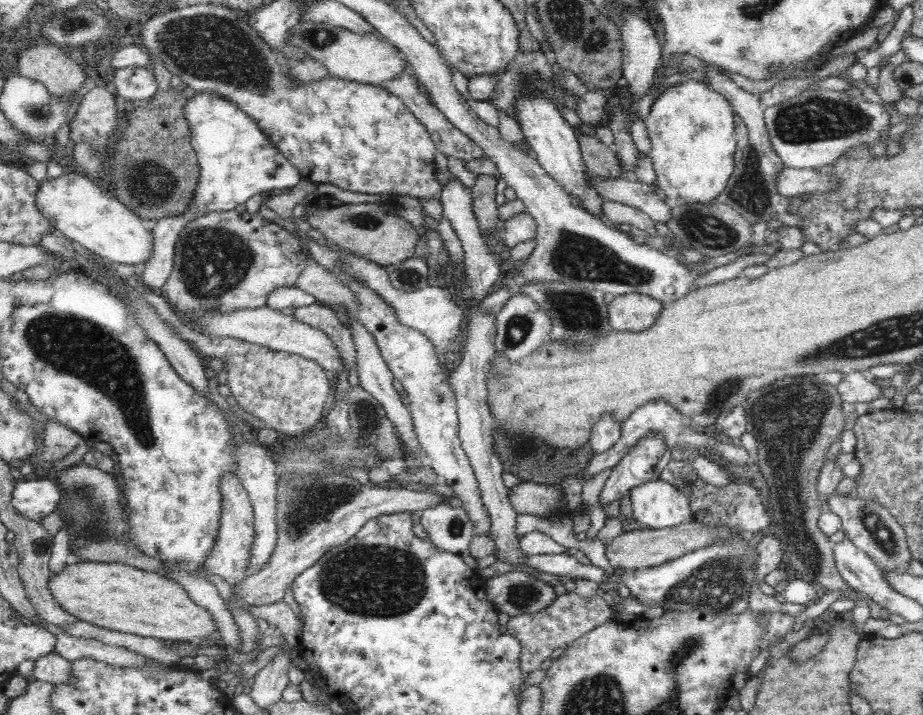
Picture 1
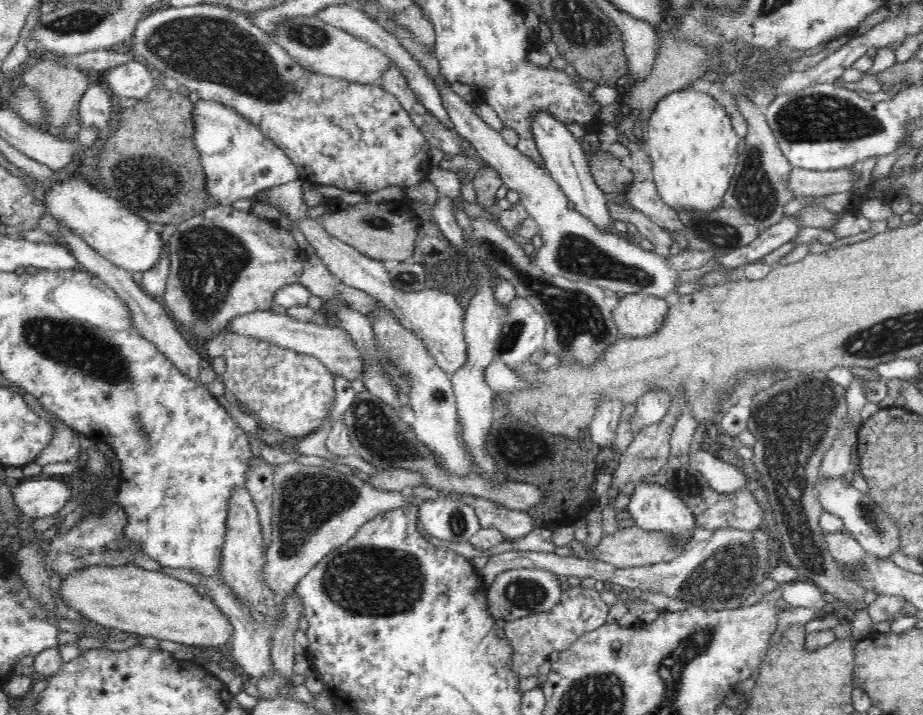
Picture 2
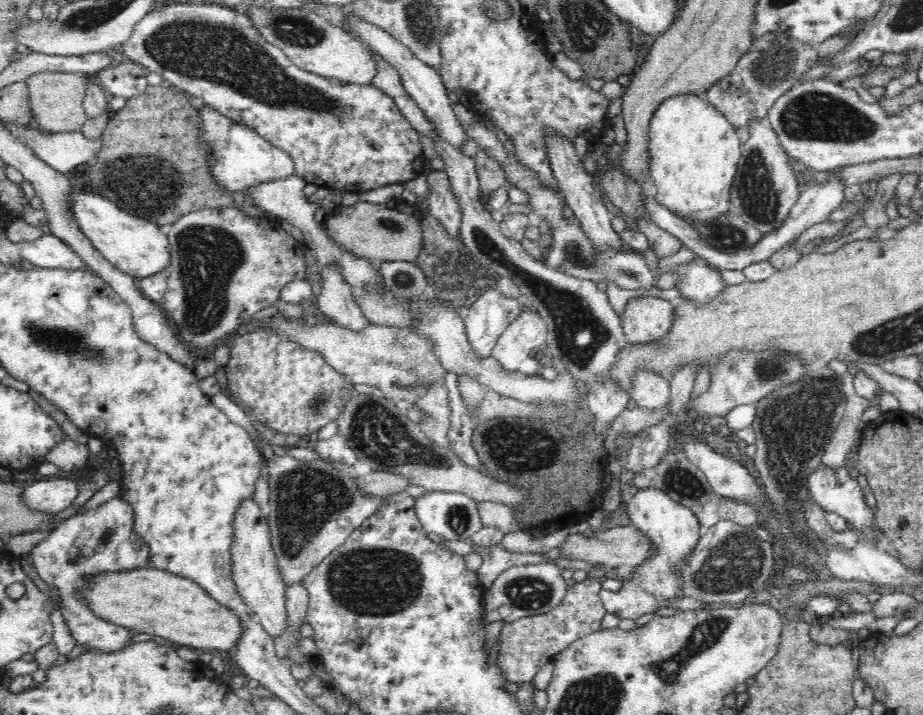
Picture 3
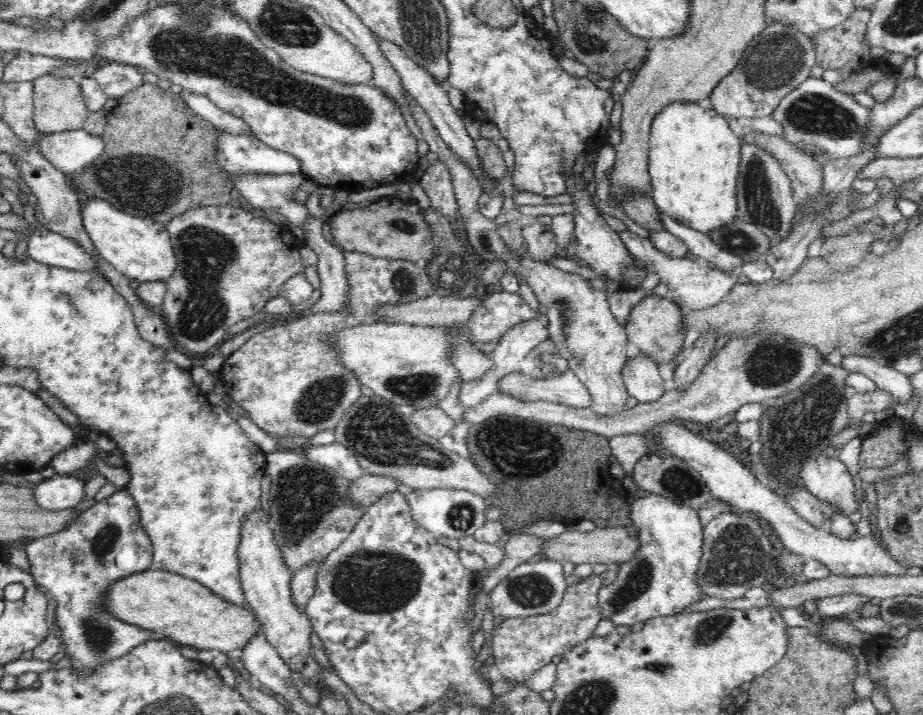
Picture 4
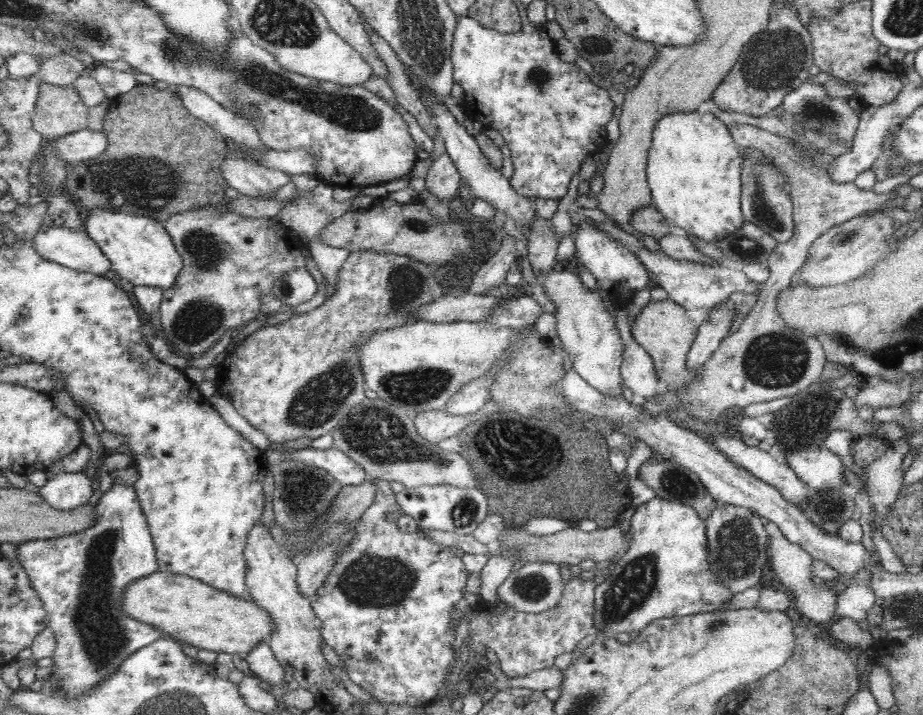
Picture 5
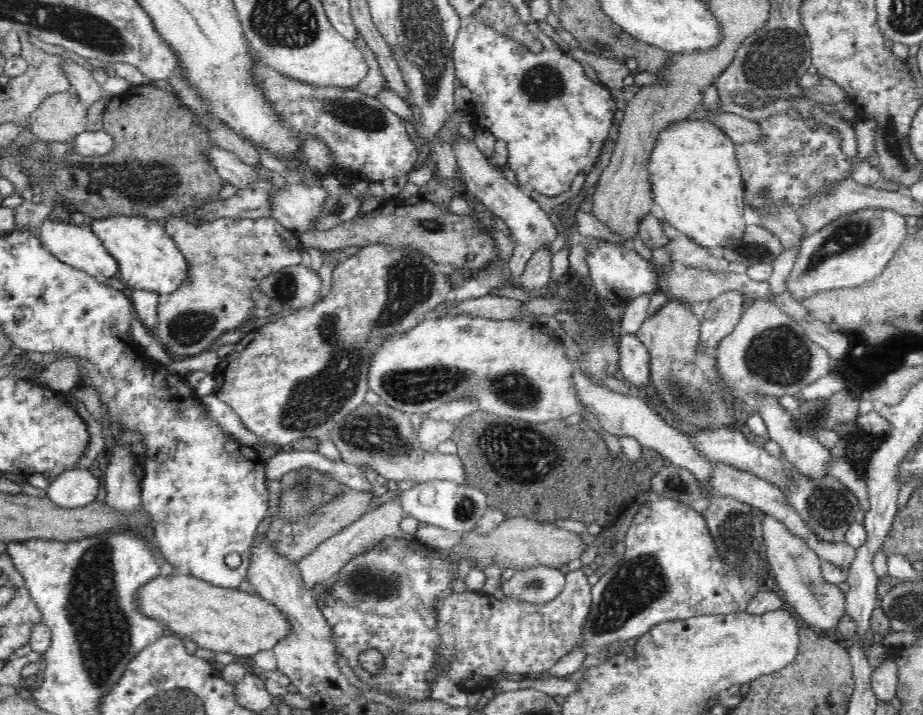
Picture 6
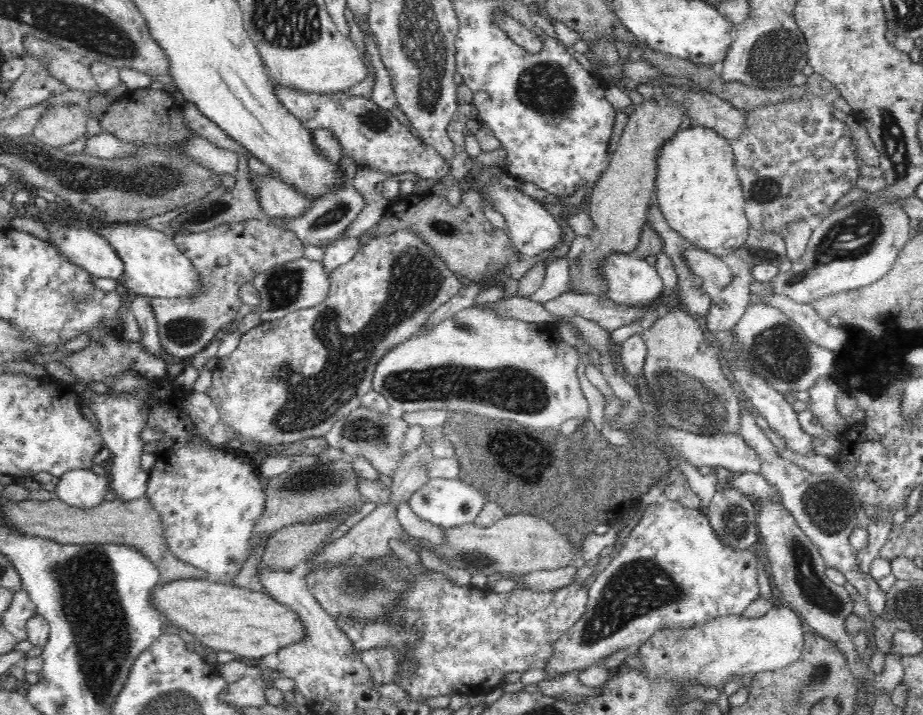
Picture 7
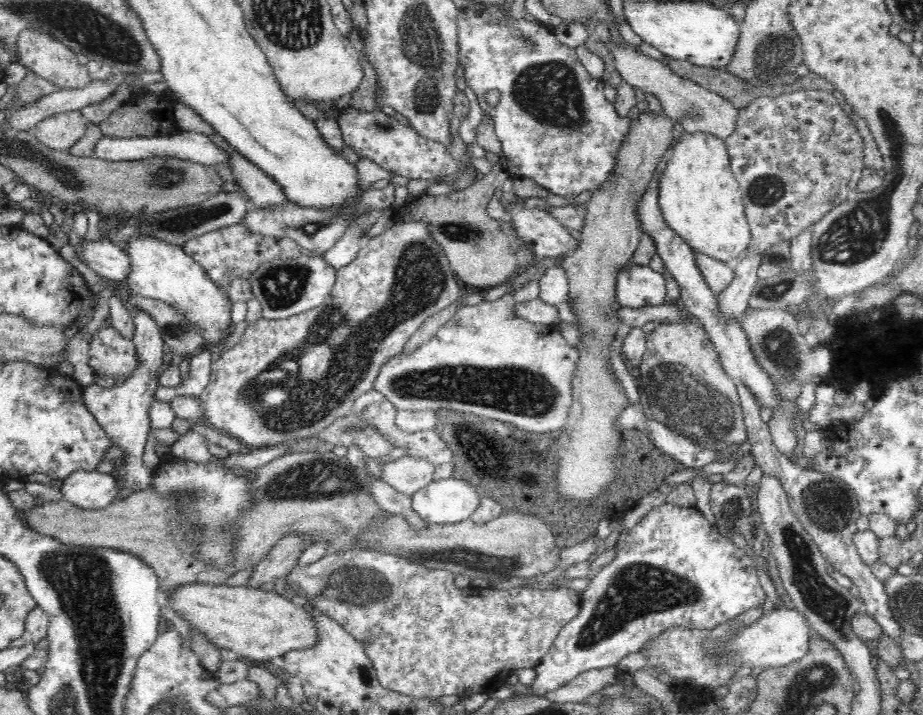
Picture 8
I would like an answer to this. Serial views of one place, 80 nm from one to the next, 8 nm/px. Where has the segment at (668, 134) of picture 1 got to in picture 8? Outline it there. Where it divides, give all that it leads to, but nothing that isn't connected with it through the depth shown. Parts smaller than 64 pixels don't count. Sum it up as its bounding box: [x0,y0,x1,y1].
[659,132,751,262]

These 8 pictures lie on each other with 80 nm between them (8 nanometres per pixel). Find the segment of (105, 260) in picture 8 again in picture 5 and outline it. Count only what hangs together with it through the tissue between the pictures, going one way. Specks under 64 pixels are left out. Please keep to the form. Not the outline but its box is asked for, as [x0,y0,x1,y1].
[33,226,113,277]

